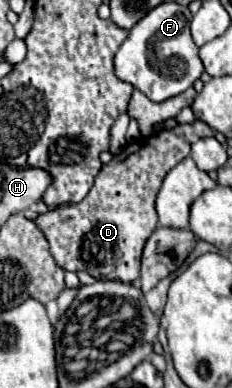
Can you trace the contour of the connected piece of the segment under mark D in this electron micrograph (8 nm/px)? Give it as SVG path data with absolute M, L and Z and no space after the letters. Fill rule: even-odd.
M202 121L176 125L174 129L162 129L160 133L154 133L150 137L142 137L138 141L132 141L126 145L126 149L120 155L114 155L114 159L102 167L100 175L96 177L96 183L92 191L76 205L76 207L60 207L58 211L48 211L46 215L38 215L34 223L44 233L46 241L50 243L50 253L54 261L66 269L66 271L86 271L96 279L120 279L126 283L132 283L140 275L140 255L144 249L144 243L152 235L152 231L158 227L154 199L162 185L162 179L166 173L178 165L182 159L190 155L190 137L194 135L212 135L212 129L206 127ZM124 259L124 271L118 271L118 265Z

